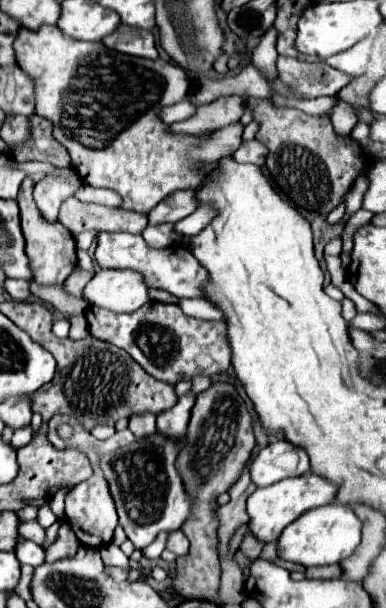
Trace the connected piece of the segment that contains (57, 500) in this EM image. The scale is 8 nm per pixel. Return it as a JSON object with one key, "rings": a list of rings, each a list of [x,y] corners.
{"rings":[[[67,484],[67,486],[61,486],[61,490],[51,498],[51,502],[49,502],[49,506],[51,506],[51,510],[53,510],[53,514],[61,520],[65,514],[63,514],[63,498],[65,498],[65,494],[67,494],[67,490],[71,488],[71,484]]]}

